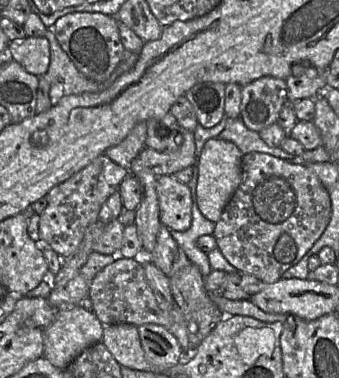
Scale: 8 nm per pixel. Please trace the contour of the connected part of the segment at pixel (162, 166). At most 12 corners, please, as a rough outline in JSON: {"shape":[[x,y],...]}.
{"shape":[[181,130],[175,152],[144,147],[137,158],[155,175],[174,175],[196,162],[194,132]]}

